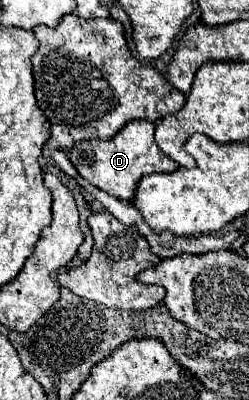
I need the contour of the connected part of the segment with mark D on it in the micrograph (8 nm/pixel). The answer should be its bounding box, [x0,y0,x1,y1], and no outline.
[69,121,179,201]

